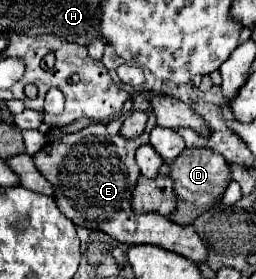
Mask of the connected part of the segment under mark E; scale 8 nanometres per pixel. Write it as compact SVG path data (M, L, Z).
M92 125L86 129L64 135L54 143L46 145L34 155L36 169L52 183L54 199L58 209L74 223L88 229L98 229L108 233L112 239L126 245L158 245L168 251L174 251L194 263L208 261L208 249L194 231L192 225L178 225L168 221L158 213L138 215L130 209L132 191L140 177L140 167L136 165L136 149L148 143L150 133L146 131L132 143L132 151L92 151Z

